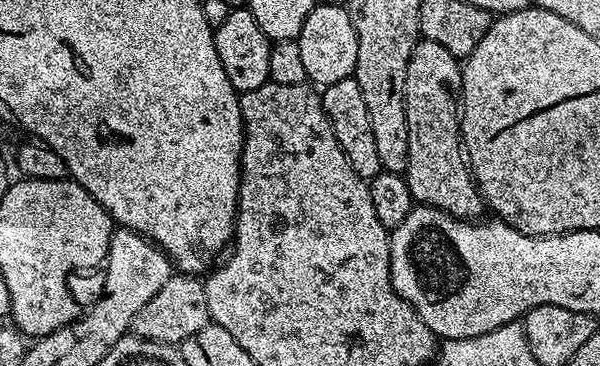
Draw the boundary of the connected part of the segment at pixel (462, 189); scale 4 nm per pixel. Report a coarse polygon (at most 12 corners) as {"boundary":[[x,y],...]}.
{"boundary":[[421,37],[406,68],[419,205],[476,220],[460,137],[461,59]]}

